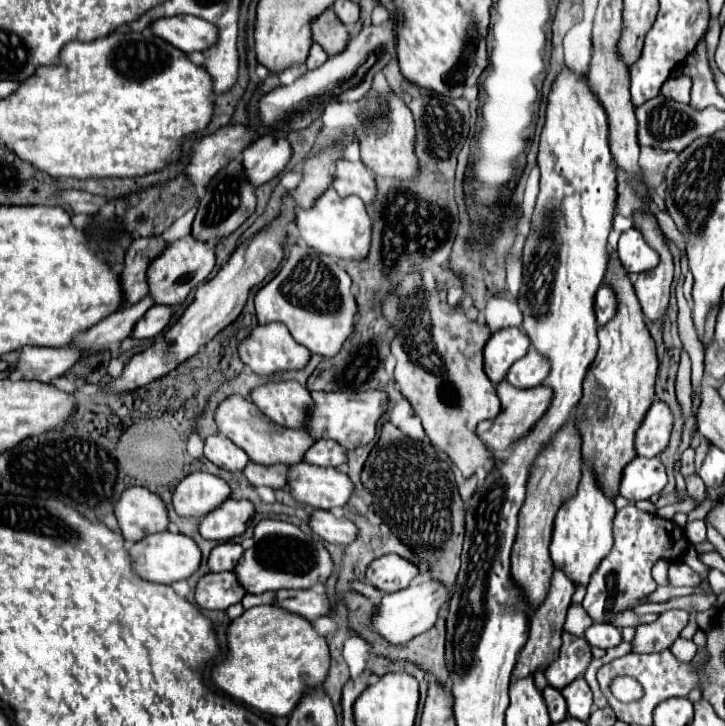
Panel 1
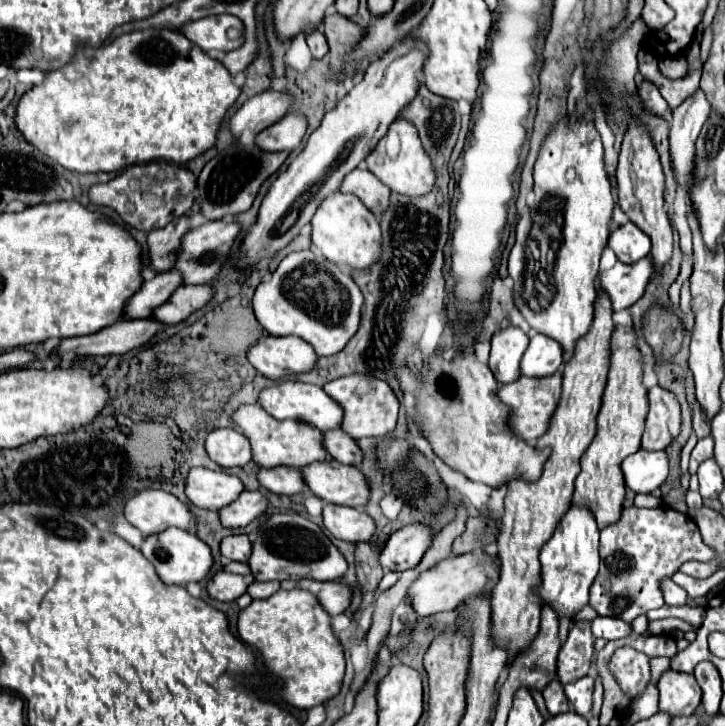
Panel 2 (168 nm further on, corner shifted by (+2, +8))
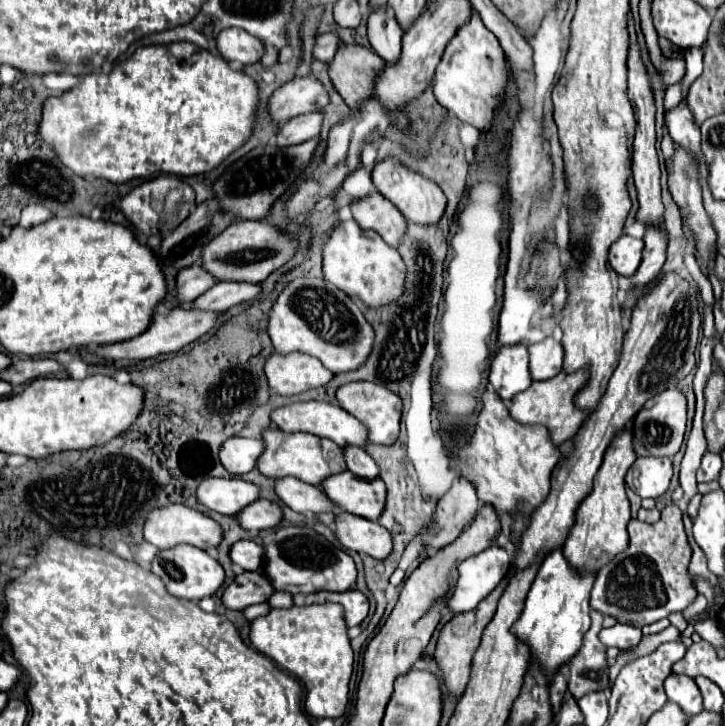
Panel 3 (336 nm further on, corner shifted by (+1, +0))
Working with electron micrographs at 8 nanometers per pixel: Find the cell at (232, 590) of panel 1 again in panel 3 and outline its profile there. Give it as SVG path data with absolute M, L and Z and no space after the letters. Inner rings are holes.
M241 572L235 576L235 580L225 588L221 600L223 606L229 610L245 610L251 604L267 602L267 598L273 594L273 586L269 586L269 580L263 572Z

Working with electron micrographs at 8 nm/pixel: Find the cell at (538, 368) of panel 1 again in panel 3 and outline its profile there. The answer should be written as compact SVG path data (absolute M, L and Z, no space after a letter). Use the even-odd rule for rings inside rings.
M551 336L529 346L529 372L533 380L549 380L561 372L563 346Z

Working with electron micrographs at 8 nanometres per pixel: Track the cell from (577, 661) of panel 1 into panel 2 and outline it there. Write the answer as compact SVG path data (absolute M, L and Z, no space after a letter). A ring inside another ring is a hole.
M578 620L572 624L566 644L558 656L558 678L562 684L574 682L590 674L596 638L590 632L588 620Z

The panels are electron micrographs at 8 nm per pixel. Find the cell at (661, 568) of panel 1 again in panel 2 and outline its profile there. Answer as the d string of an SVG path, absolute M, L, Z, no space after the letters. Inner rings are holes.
M670 578L662 582L662 590L664 590L664 600L668 606L684 606L688 600L686 592L678 584L674 584Z

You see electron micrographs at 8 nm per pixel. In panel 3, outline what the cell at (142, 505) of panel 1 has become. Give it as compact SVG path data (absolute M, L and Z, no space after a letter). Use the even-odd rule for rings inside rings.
M167 504L163 508L155 508L147 514L147 520L145 520L145 526L143 526L143 534L145 534L145 540L151 542L153 546L157 546L159 550L165 550L165 548L173 548L181 542L185 544L191 544L191 546L197 546L197 548L217 548L219 542L221 542L221 526L211 520L209 516L197 512L197 510L191 510L183 504Z

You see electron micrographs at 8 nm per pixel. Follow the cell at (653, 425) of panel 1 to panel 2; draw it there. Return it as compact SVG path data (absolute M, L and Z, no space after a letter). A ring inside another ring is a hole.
M652 386L648 390L648 402L650 410L646 416L642 448L664 450L680 434L680 424L682 424L680 402L670 390L662 386Z

